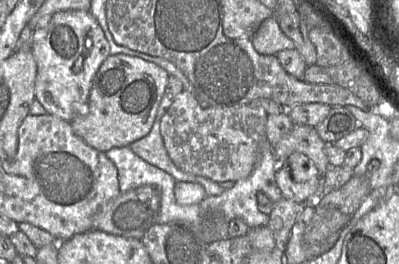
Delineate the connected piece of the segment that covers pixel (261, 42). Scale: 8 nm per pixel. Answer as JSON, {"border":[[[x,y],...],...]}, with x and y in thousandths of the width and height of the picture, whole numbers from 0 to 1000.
{"border":[[[674,64],[652,91],[632,155],[639,189],[657,208],[692,208],[707,189],[737,186],[734,155],[712,129],[689,64]]]}

